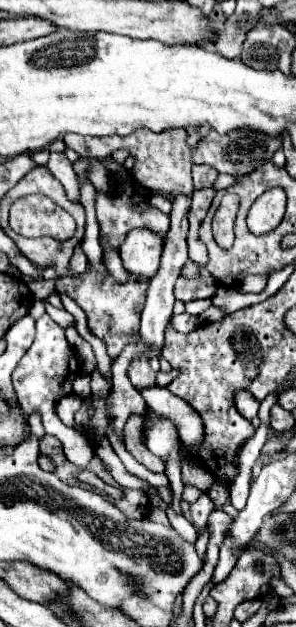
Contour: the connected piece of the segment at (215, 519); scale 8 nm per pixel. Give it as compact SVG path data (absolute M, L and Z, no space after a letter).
M215 509L209 515L209 529L211 529L211 537L209 537L209 547L207 547L207 559L205 565L217 565L219 559L219 543L225 541L225 535L231 527L231 517L227 513L223 513L221 509Z

